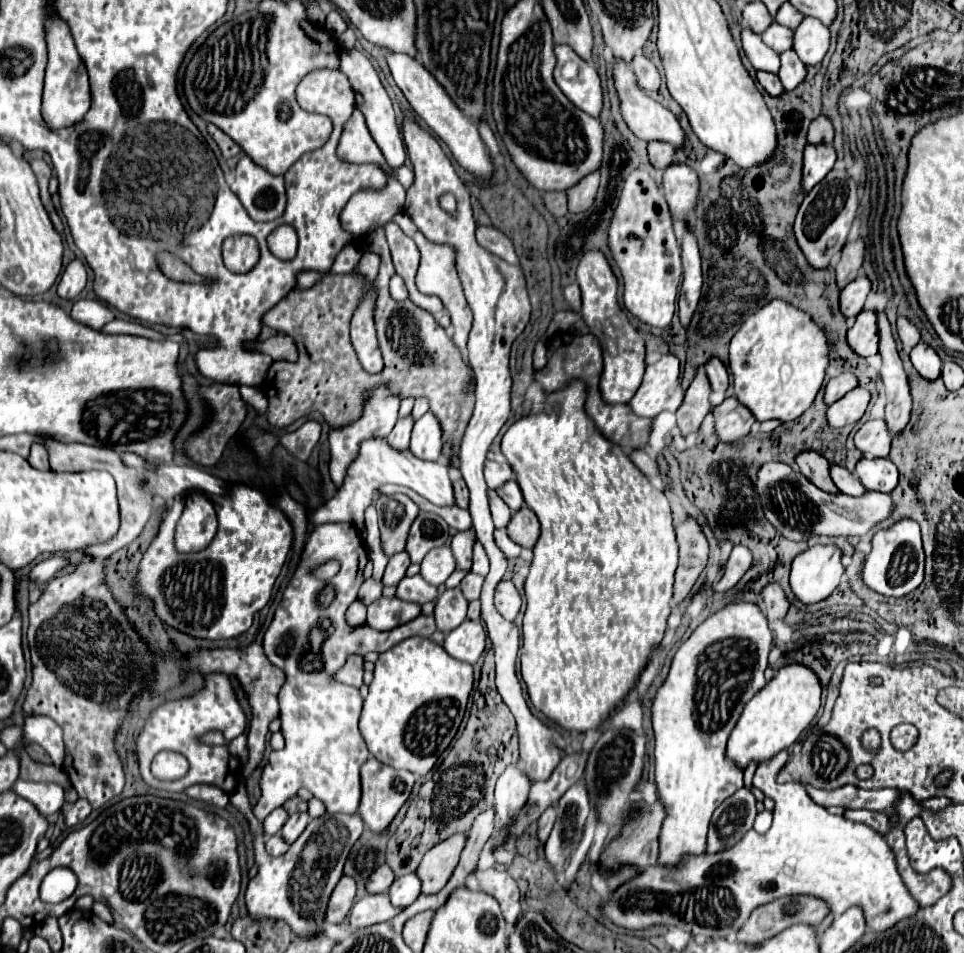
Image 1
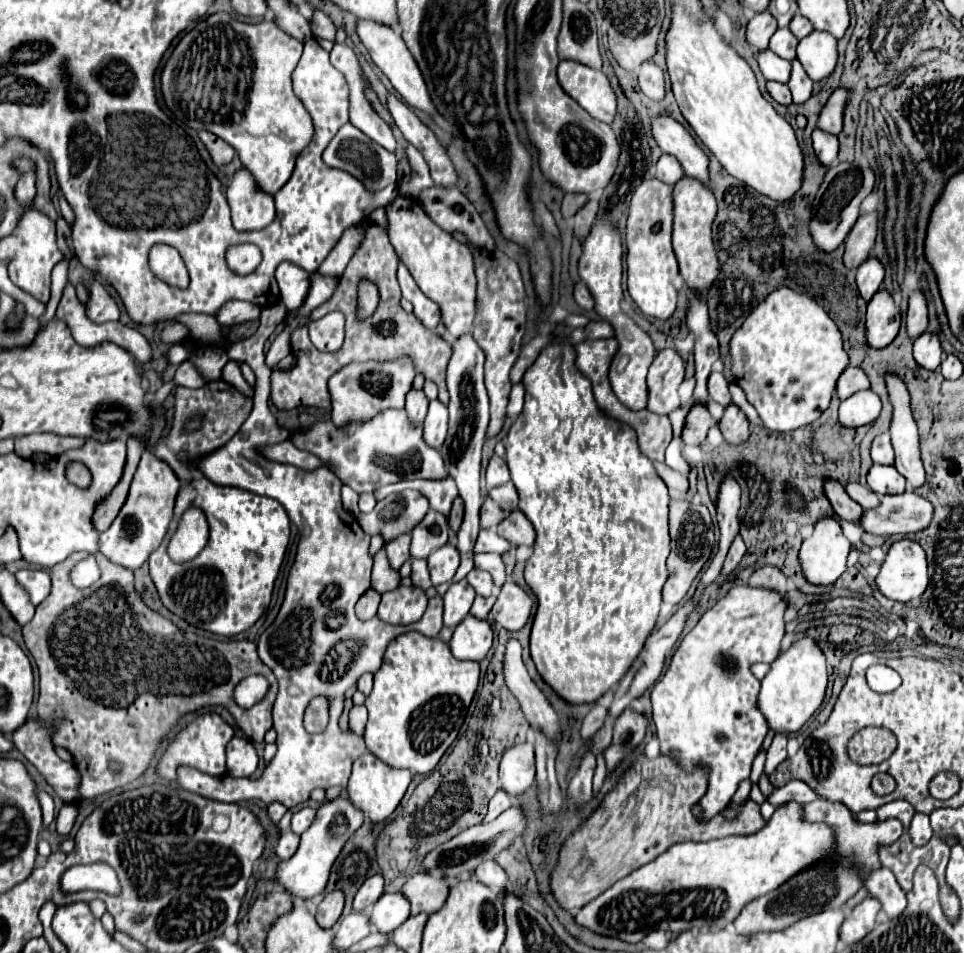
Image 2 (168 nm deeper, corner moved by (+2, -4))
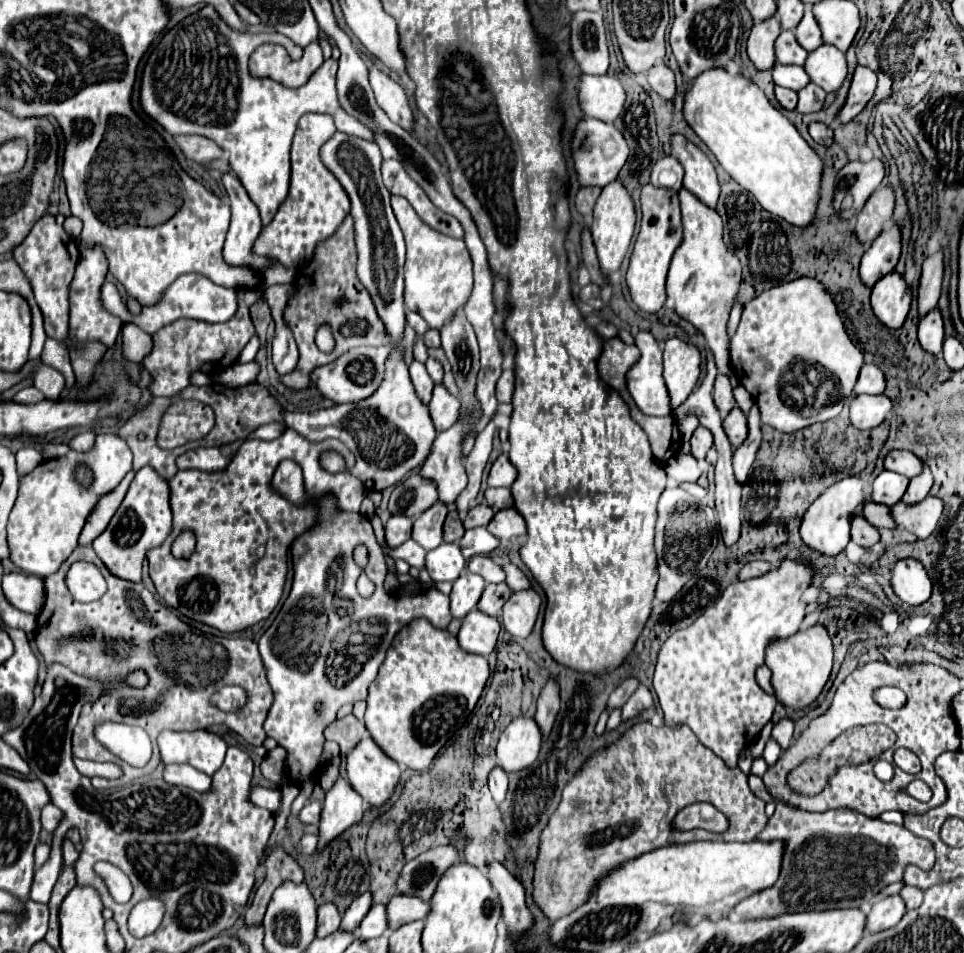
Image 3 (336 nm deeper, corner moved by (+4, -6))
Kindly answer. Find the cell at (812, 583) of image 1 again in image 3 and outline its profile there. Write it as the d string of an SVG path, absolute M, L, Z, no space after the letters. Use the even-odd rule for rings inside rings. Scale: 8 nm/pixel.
M850 478L850 480L842 480L834 486L830 486L826 492L822 492L806 510L804 518L802 518L802 526L800 526L800 534L802 540L814 548L820 550L828 556L836 556L840 550L846 548L846 544L850 542L850 522L856 514L860 514L864 502L866 502L866 484L858 478Z

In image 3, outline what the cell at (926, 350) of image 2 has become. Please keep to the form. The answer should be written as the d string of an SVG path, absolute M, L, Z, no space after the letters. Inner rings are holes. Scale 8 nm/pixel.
M934 308L932 312L928 312L926 316L920 318L918 340L920 340L922 348L926 348L928 352L934 352L934 354L942 352L944 322L942 322L942 314L940 314L938 308Z

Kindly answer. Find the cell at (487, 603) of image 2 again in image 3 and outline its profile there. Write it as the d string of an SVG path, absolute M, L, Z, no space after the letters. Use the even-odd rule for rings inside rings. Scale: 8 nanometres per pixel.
M498 582L498 584L488 584L480 602L478 602L478 608L490 616L498 616L502 606L508 602L508 598L512 596L512 588L506 584L506 582Z

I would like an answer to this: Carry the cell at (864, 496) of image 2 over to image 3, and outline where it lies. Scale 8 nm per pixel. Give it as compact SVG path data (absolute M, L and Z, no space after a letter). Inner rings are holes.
M866 502L866 508L862 508L862 514L876 528L890 528L890 530L896 528L896 524L892 520L892 510L888 506Z

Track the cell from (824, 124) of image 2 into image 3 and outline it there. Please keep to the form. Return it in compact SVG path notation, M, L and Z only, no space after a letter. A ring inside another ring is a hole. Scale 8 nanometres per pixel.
M858 66L856 72L854 72L854 78L852 78L852 86L850 86L850 94L848 94L848 100L844 104L844 108L840 110L840 122L850 122L854 120L862 110L864 106L870 102L870 98L874 96L874 90L876 90L876 72L866 68L866 66Z

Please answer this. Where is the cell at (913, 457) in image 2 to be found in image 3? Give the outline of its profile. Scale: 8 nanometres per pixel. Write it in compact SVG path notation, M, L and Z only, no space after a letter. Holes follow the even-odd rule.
M926 468L926 472L922 472L922 476L916 476L910 480L910 486L908 486L906 494L902 496L902 502L908 506L918 504L928 496L930 488L932 488L932 472L930 472L930 468Z

